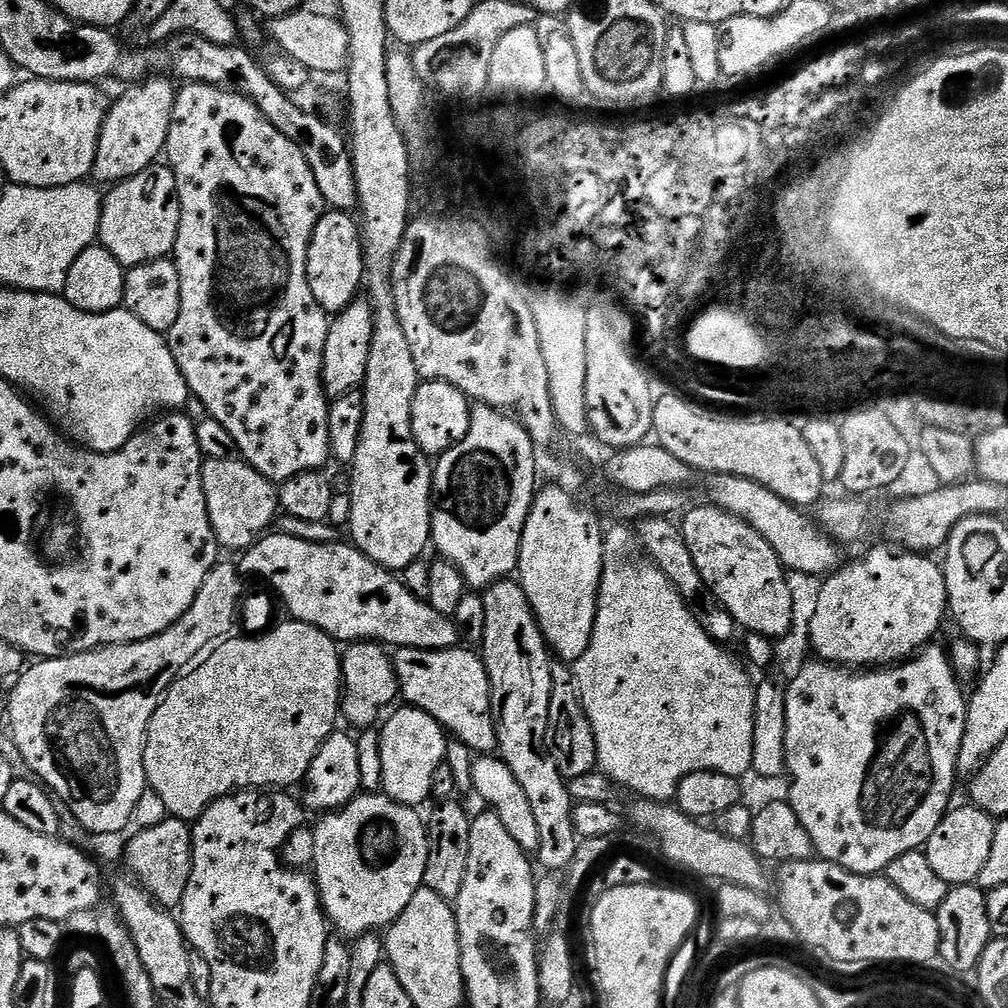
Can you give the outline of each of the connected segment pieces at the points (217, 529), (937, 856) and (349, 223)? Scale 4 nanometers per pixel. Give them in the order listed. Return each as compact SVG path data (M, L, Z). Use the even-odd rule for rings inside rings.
M243 459L204 460L202 490L210 526L221 549L233 548L236 554L243 553L271 529L268 528L271 524L273 527L277 523L278 513L281 511L277 485L258 474L258 470L245 464Z
M953 807L938 822L938 830L930 834L926 851L930 858L930 866L950 886L957 884L976 884L982 874L982 866L990 858L990 850L994 847L994 830L997 821L980 808Z
M325 211L318 226L314 226L306 254L306 278L310 282L310 290L320 309L329 314L346 310L346 306L350 306L361 295L366 280L366 249L362 243L362 228L350 217L347 211Z

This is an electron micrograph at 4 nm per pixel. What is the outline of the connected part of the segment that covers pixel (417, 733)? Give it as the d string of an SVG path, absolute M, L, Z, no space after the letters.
M400 706L400 709L383 721L384 728L379 729L380 745L382 746L382 792L391 800L397 800L400 804L420 806L424 799L432 796L432 783L434 782L434 770L445 763L447 744L449 737L444 728L430 714L411 706Z

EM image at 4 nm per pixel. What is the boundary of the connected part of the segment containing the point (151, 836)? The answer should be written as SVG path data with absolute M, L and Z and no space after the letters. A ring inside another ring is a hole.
M167 818L160 825L139 829L137 836L127 841L126 857L132 867L131 875L141 888L153 896L157 904L169 910L175 909L186 894L186 882L190 882L192 869L192 830L185 821Z

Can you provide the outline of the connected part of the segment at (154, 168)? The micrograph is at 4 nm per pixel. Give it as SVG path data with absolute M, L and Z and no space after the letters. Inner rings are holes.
M157 162L142 170L142 174L131 176L107 189L100 210L98 240L106 251L114 254L118 263L125 266L163 260L172 256L179 221L176 179L171 168Z

